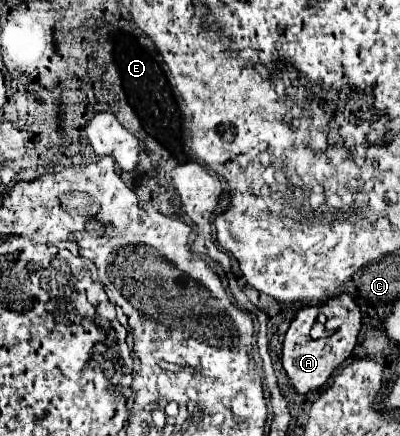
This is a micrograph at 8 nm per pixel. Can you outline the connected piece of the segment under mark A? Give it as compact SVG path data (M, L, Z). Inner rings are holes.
M341 295L319 307L305 307L297 313L297 317L291 321L291 325L285 333L281 361L283 361L283 369L287 371L293 387L299 395L319 389L331 377L331 373L351 355L351 351L357 343L359 329L361 329L361 311L355 305L355 301L351 299L351 295ZM319 313L323 313L327 317L327 327L333 331L333 335L313 339L311 329L317 321Z

